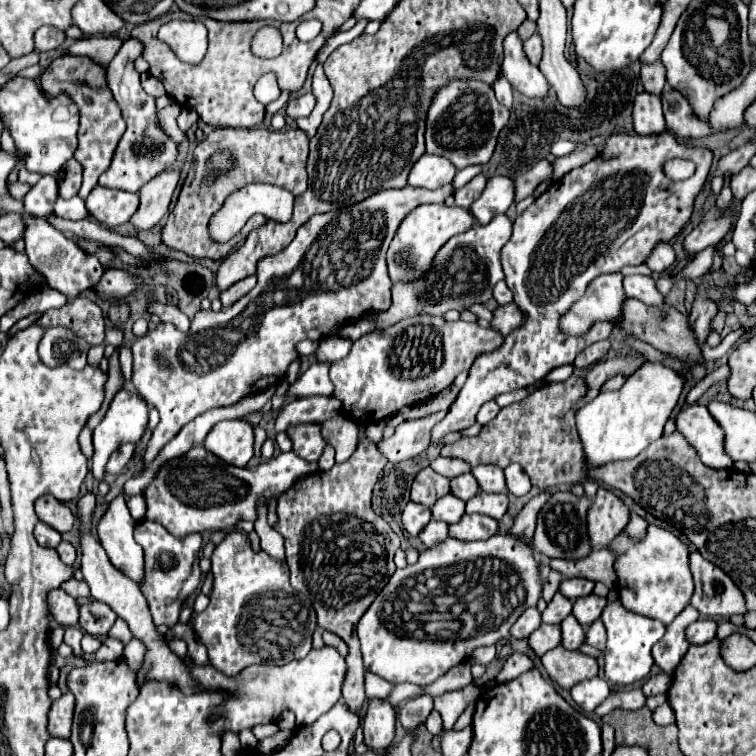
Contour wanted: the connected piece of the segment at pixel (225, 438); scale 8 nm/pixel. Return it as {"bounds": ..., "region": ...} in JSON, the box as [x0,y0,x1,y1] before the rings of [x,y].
{"bounds":[204,420,254,468],"region":[[[222,420],[208,432],[204,448],[226,464],[244,468],[254,456],[254,432],[244,420]]]}

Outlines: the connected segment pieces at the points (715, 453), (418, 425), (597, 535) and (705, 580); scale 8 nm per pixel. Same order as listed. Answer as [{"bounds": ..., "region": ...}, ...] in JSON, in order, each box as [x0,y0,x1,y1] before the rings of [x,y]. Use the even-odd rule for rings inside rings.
[{"bounds":[676,404,732,468],"region":[[[690,404],[676,416],[676,430],[698,452],[700,460],[710,468],[732,468],[732,458],[724,454],[724,434],[702,404]]]},{"bounds":[378,412,446,462],"region":[[[436,412],[432,416],[420,418],[420,420],[408,420],[396,426],[394,436],[388,440],[382,440],[378,444],[380,452],[390,460],[390,462],[402,462],[416,458],[430,446],[430,434],[432,428],[446,416],[446,412]]]},{"bounds":[588,488,628,550],"region":[[[598,488],[596,500],[588,510],[588,536],[594,550],[602,550],[628,524],[628,506],[610,490]]]},{"bounds":[690,550,744,618],"region":[[[696,550],[690,554],[690,570],[696,582],[690,604],[706,618],[728,618],[732,614],[744,614],[744,596],[736,584],[718,566],[702,558]]]}]

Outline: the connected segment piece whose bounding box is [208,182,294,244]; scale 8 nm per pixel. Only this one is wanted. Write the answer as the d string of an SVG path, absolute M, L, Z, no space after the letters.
M246 184L244 188L240 188L238 192L232 192L226 202L222 204L222 208L212 216L210 224L208 224L208 232L210 232L210 238L218 244L224 244L228 240L232 240L240 230L242 226L248 222L250 216L254 214L264 214L266 218L272 218L276 222L288 222L292 218L292 208L294 208L294 196L280 188L280 186L274 186L274 184Z

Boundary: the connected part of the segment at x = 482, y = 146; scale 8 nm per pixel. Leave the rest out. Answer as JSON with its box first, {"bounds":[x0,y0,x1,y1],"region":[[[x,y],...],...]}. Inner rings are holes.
{"bounds":[426,80,510,170],"region":[[[476,80],[448,84],[436,94],[432,108],[428,110],[426,128],[426,152],[448,158],[458,170],[472,164],[486,164],[492,158],[500,130],[508,124],[510,112],[496,100],[494,90],[488,84]]]}

